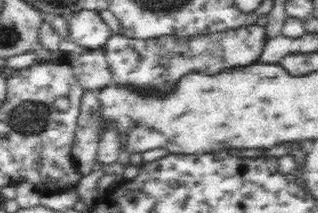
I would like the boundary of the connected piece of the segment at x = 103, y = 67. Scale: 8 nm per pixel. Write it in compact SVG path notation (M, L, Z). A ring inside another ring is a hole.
M103 48L85 50L72 59L72 67L84 89L94 92L114 83L104 52Z

